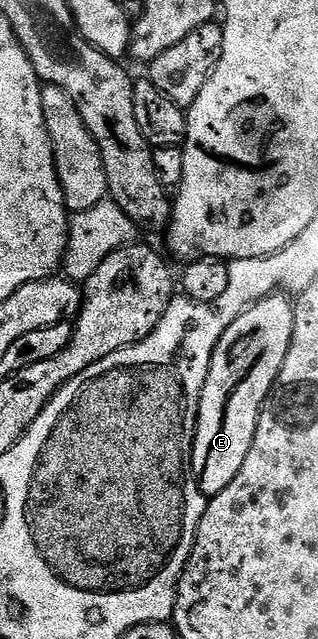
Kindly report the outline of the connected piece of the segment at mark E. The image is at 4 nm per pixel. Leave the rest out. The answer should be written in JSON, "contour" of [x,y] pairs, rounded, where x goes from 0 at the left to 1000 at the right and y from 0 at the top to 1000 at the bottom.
{"contour":[[[855,462],[774,484],[695,524],[632,612],[613,698],[601,701],[601,731],[642,779],[682,776],[745,750],[745,737],[783,712],[833,624],[884,581],[884,568],[896,568],[896,556],[909,556],[925,504],[918,466]]]}

